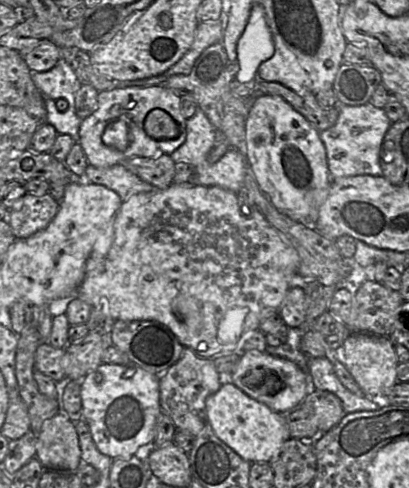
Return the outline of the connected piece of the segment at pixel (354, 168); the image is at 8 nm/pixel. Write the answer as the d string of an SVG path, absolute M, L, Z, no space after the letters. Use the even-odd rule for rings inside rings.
M366 103L360 106L340 105L336 123L320 132L323 142L329 173L332 179L341 177L372 175L381 176L380 150L384 136L391 121L381 108Z

